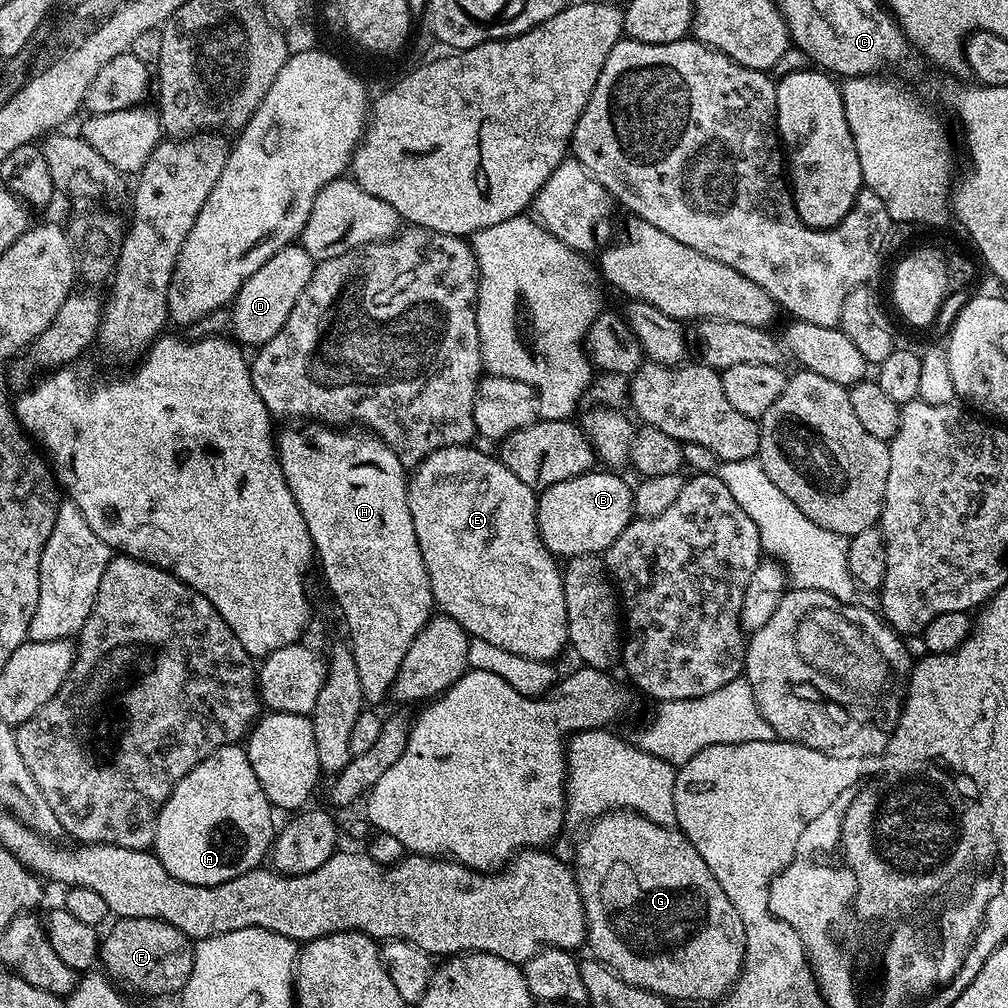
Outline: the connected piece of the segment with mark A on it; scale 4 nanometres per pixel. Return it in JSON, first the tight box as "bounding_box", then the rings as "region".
{"bounding_box":[152,744,274,886],"region":[[[227,744],[198,762],[198,766],[194,766],[194,770],[187,772],[174,786],[156,819],[152,848],[162,866],[166,866],[174,878],[194,886],[218,886],[265,863],[274,839],[272,815],[274,809],[250,766],[247,751],[240,744]]]}

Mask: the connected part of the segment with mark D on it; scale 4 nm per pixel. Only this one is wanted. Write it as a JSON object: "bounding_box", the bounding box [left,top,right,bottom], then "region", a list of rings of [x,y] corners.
{"bounding_box":[230,242,317,346],"region":[[[298,242],[288,244],[278,250],[274,258],[262,262],[262,266],[258,266],[258,270],[254,270],[250,278],[246,278],[230,305],[234,332],[236,328],[235,339],[244,346],[259,346],[270,342],[270,338],[274,338],[274,334],[278,334],[278,330],[286,326],[286,318],[290,318],[290,310],[294,310],[294,302],[298,302],[316,266],[317,261],[310,254],[306,254],[306,250]]]}

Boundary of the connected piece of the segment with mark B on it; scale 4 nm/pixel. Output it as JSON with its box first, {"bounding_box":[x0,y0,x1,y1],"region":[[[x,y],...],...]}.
{"bounding_box":[536,470,634,558],"region":[[[593,470],[543,489],[536,501],[538,534],[557,558],[603,554],[634,519],[633,485],[612,470]]]}

